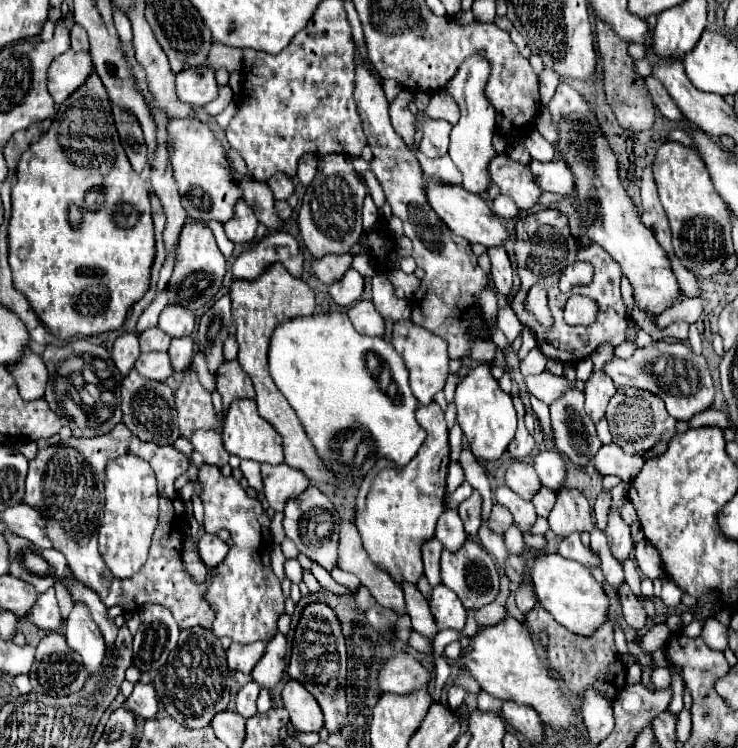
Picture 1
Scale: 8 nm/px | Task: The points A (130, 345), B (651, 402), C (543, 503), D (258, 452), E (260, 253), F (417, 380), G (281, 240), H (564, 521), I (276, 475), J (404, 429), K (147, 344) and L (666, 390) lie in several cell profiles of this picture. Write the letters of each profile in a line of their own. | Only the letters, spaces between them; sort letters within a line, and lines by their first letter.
A
B
C
D
E G
F
H
I
J
K
L

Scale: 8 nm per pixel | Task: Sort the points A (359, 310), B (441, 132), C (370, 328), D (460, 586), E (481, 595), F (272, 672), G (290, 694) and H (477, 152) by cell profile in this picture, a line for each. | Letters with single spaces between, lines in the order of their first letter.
A C
B
D E
F
G
H

